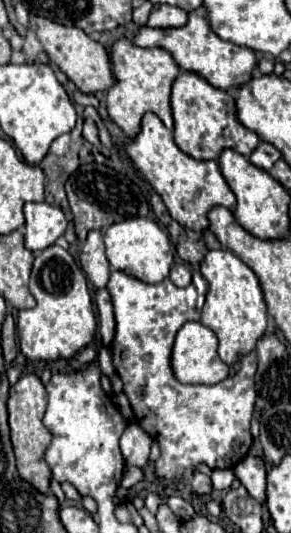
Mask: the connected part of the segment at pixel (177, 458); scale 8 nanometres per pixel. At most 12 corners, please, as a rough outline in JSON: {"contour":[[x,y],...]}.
{"contour":[[111,270],[113,364],[157,476],[251,448],[257,354],[213,386],[181,384],[175,334],[207,280]]}

